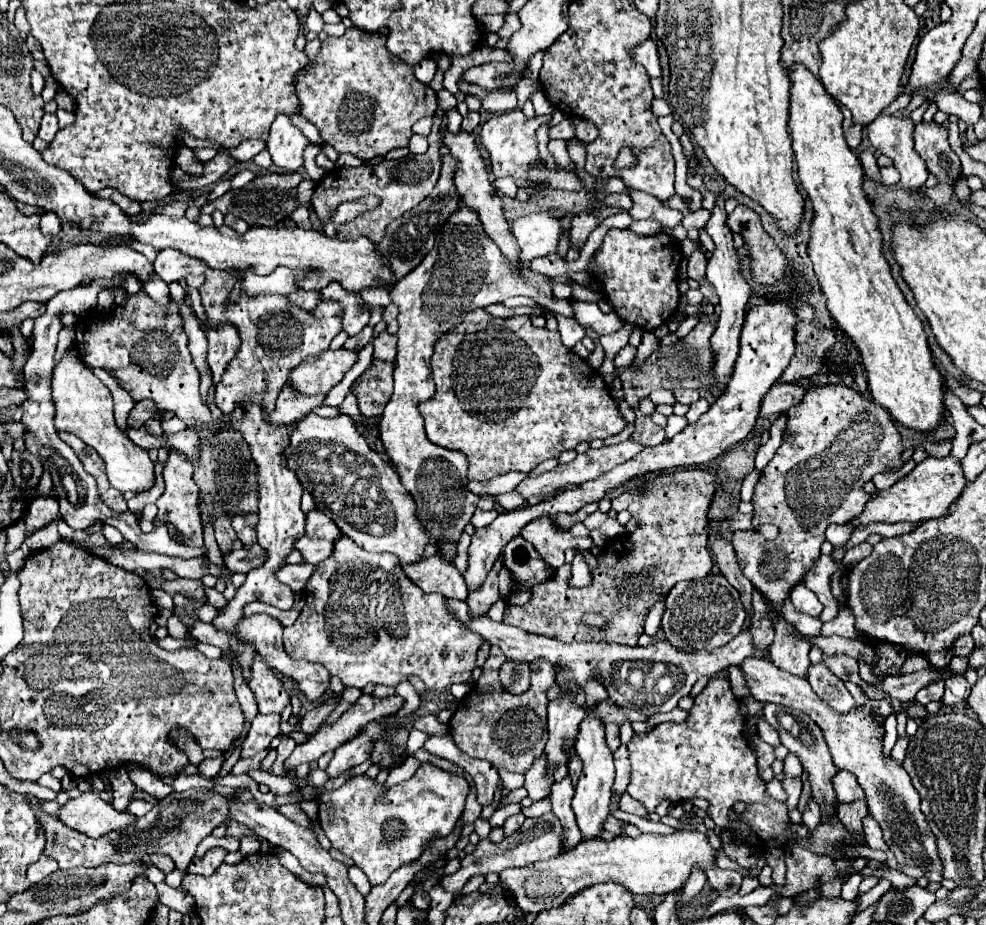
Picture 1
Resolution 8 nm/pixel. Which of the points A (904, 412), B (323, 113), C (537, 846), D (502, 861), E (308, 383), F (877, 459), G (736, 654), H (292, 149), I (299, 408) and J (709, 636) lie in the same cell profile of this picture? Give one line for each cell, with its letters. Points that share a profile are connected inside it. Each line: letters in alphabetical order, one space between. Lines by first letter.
A
B
C D
E
F
G
H
I
J

